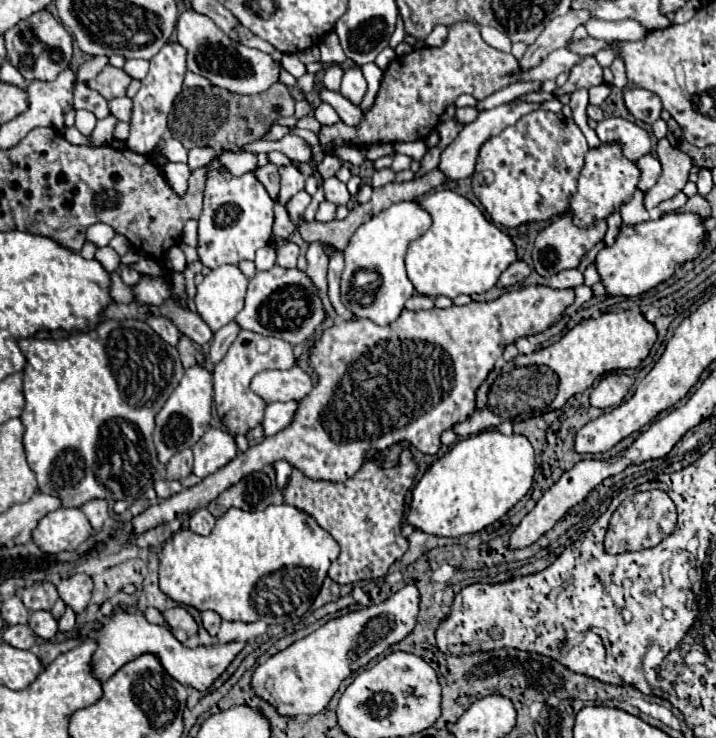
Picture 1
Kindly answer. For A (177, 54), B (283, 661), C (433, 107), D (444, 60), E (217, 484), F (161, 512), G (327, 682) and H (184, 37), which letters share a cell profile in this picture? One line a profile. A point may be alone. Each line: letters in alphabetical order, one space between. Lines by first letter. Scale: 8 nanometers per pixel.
A
B G
C D
E F
H

